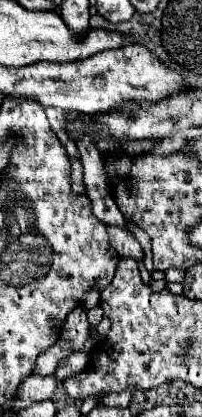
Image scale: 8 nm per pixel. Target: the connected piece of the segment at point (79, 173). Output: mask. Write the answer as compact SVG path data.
M69 157L69 161L71 161L71 189L75 195L83 195L87 191L83 181L83 165L75 157Z

